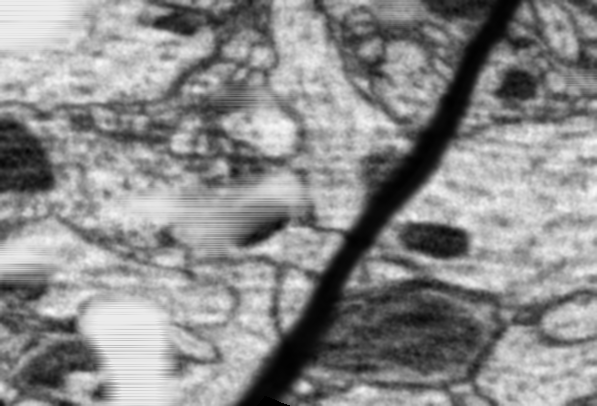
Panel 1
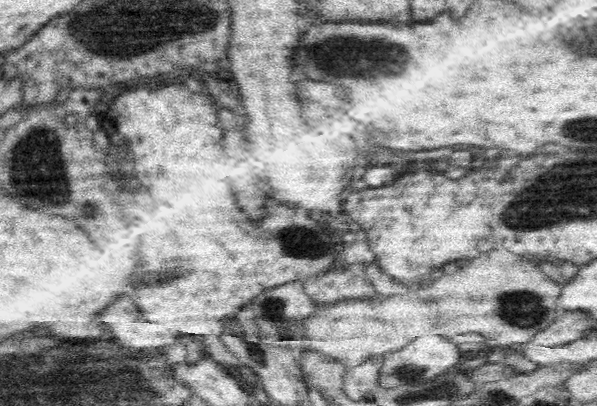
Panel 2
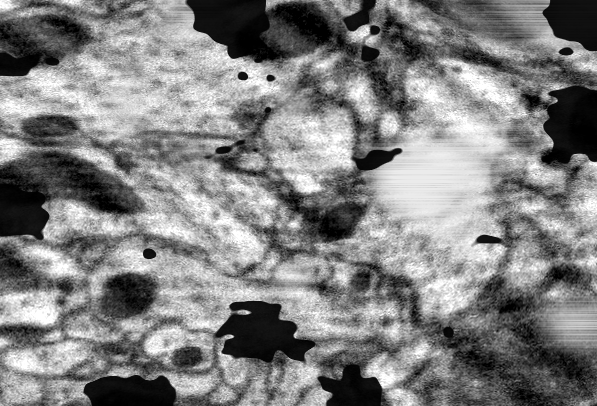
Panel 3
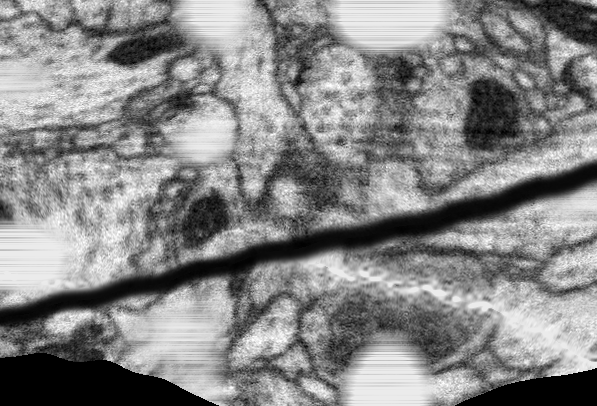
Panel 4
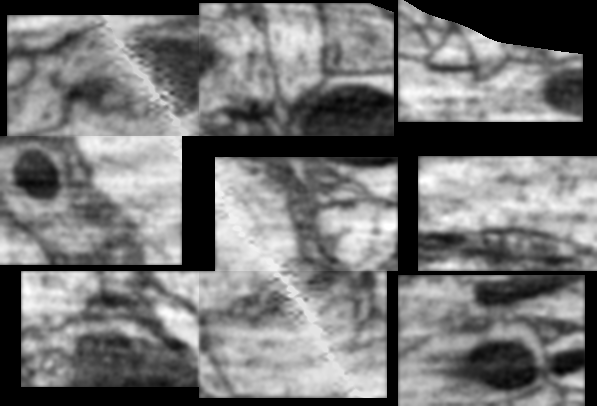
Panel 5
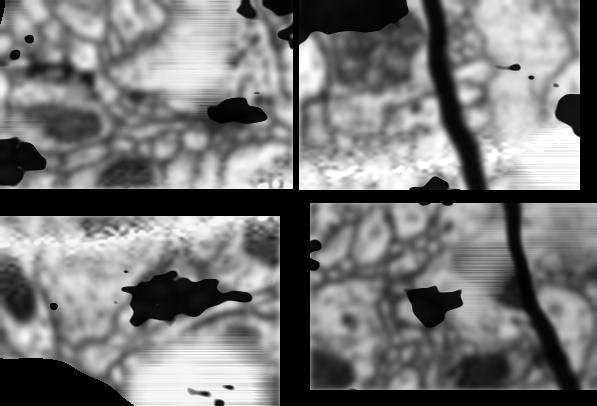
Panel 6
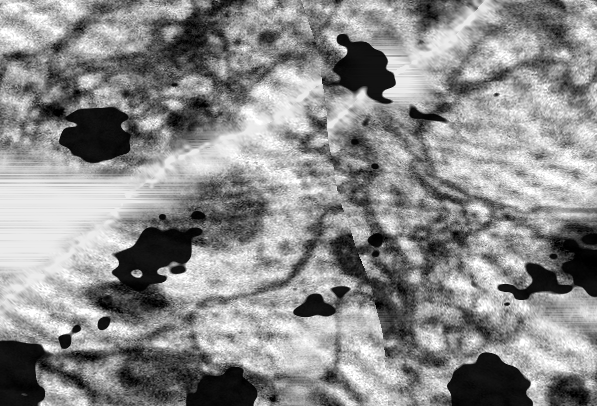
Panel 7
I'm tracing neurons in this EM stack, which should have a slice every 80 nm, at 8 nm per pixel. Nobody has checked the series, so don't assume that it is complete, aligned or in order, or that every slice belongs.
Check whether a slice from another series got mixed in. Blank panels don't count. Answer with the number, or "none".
6

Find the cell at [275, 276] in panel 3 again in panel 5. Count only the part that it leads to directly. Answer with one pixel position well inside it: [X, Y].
[335, 325]

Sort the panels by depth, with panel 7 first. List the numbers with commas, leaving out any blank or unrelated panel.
7, 1, 4, 2, 3, 5

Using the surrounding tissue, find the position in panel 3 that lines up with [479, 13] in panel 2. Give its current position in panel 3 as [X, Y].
[143, 15]

